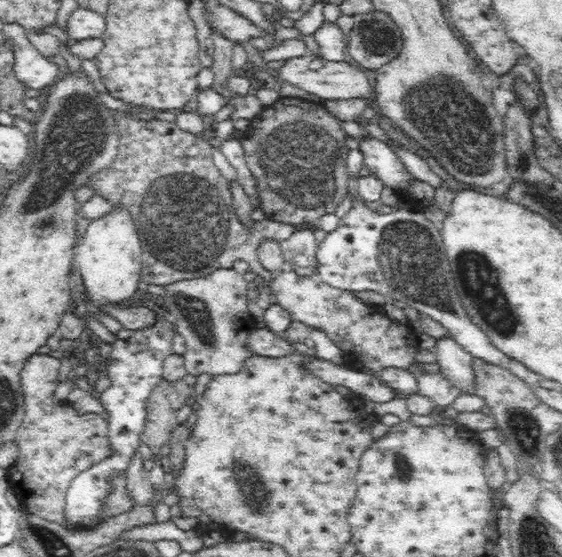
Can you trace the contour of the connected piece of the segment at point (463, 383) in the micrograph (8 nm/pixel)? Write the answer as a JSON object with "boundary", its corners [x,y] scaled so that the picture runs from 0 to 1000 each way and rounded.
{"boundary":[[[804,605],[779,610],[770,627],[786,671],[820,707],[845,709],[849,682],[842,666],[843,643]]]}

